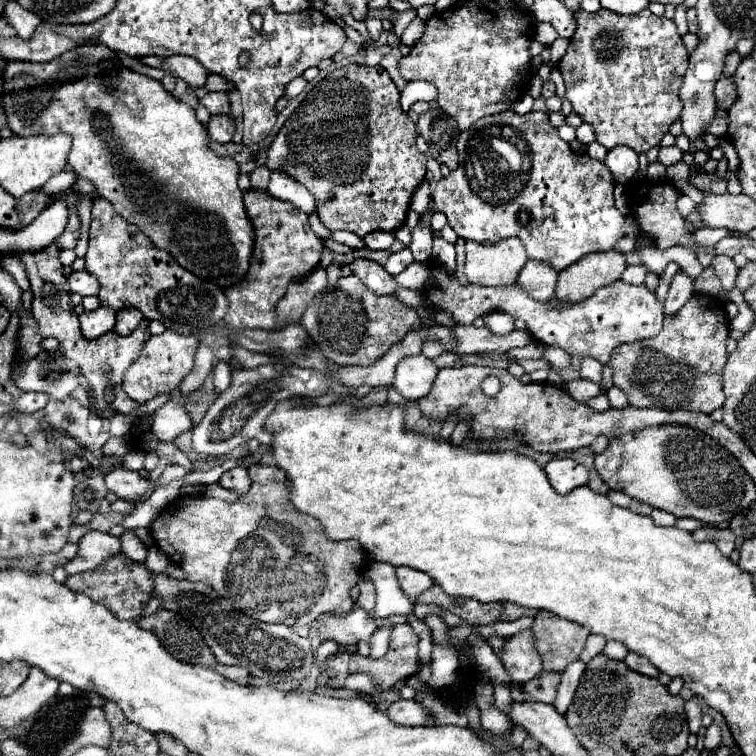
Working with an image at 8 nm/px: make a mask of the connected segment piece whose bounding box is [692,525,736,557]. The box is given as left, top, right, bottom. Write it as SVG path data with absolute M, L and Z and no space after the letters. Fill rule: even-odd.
M706 525L706 527L696 529L692 535L694 535L696 541L712 541L712 543L716 543L718 549L726 557L730 557L730 553L736 547L736 535L730 529L720 529L720 527L714 527L714 525Z

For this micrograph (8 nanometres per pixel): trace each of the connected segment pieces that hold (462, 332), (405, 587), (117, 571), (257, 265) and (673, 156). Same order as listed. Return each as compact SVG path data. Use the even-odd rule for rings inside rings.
M454 325L450 327L456 331L456 353L480 353L480 351L494 351L494 353L506 353L514 347L524 347L530 341L528 331L512 331L506 337L494 335L486 327L474 327L474 325Z
M396 567L396 577L400 583L400 589L404 591L404 595L410 601L416 601L422 591L426 591L430 585L434 585L428 579L428 575L424 575L422 571L416 571L416 569L408 569L408 567Z
M116 555L116 557L108 559L106 563L102 563L94 571L70 575L66 579L66 587L76 591L76 593L88 595L96 603L106 605L118 619L138 619L142 609L144 609L144 605L152 597L152 577L150 577L150 571L146 569L146 565L138 565L138 563L130 561L124 555Z
M246 191L244 207L254 227L254 251L246 277L224 289L230 299L230 311L226 313L224 323L234 333L254 327L282 329L284 325L276 319L276 303L284 297L290 281L304 279L318 267L324 245L310 229L308 215L296 211L290 203L272 199L268 191Z
M672 145L672 147L660 147L660 155L658 155L658 161L662 163L662 165L674 165L674 163L678 163L678 161L682 161L682 151L676 147L676 145Z

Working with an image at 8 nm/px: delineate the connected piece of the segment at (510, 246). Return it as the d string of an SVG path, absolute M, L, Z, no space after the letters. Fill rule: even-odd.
M504 239L504 243L496 243L496 247L466 241L464 273L474 285L512 285L526 261L528 257L520 239Z

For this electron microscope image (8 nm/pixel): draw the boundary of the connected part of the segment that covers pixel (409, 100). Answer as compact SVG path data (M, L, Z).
M410 81L406 85L406 89L402 91L402 97L400 97L402 111L408 113L410 111L410 105L416 103L416 101L434 101L436 95L438 95L438 91L436 91L436 87L432 87L432 83Z

